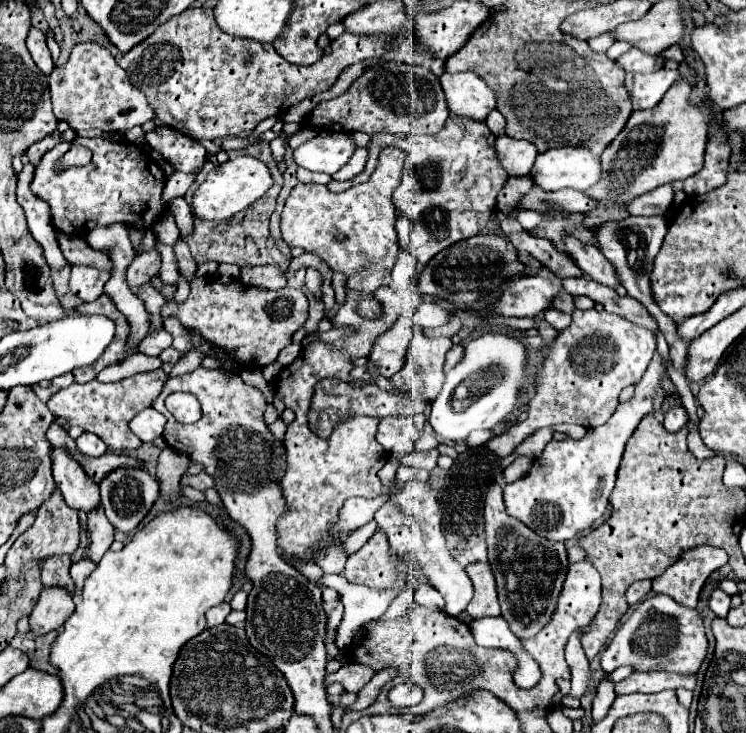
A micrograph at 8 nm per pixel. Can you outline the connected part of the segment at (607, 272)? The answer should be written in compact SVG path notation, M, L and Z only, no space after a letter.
M566 237L564 245L568 249L570 259L594 281L606 285L606 287L618 287L620 281L612 269L612 265L606 261L606 257L594 247L594 245L584 245L582 241L574 237Z

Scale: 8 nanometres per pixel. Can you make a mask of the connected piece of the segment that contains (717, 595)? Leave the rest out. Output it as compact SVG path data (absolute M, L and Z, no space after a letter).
M716 587L710 595L710 609L718 615L718 617L726 617L728 609L730 609L730 595L726 595L720 587Z

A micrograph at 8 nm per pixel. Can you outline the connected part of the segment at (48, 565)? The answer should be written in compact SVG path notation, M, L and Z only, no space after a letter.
M52 555L42 559L40 563L40 579L44 585L58 585L58 587L66 587L68 591L74 589L72 579L70 579L70 557L68 555Z

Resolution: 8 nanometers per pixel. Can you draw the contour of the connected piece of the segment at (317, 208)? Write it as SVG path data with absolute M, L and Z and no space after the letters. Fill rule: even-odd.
M386 147L380 153L380 161L370 181L346 189L344 193L332 193L326 185L298 183L286 199L282 237L286 245L316 247L316 255L330 265L332 271L344 271L348 275L348 289L362 291L366 297L360 303L360 313L374 319L380 313L370 293L378 287L390 285L390 271L398 257L398 233L394 229L396 211L390 199L394 187L402 181L402 163L406 155L400 149ZM338 235L346 239L338 241Z

